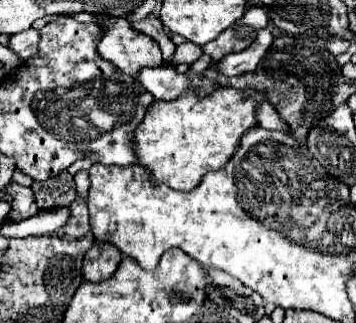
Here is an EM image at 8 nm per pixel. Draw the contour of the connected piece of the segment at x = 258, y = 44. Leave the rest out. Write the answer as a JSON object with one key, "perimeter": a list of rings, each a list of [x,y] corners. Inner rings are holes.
{"perimeter":[[[261,29],[261,33],[257,35],[257,39],[255,39],[245,51],[233,53],[233,55],[225,55],[225,57],[217,63],[217,69],[219,69],[223,75],[227,75],[227,77],[255,71],[257,63],[261,61],[261,57],[265,55],[265,51],[269,49],[271,43],[273,43],[271,31],[269,31],[269,29]]]}

